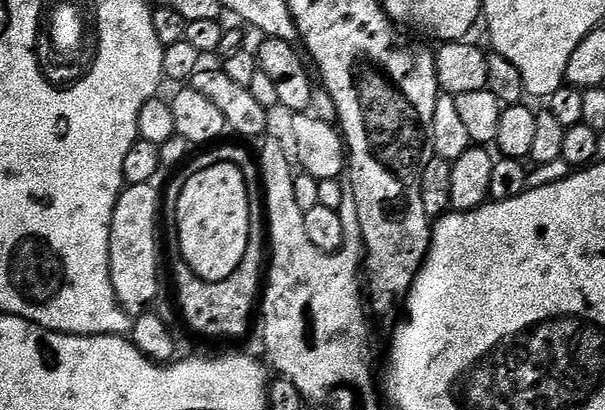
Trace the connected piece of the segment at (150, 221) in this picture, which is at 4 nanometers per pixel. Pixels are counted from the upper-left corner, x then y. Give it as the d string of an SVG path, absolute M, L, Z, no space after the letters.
M155 183L130 184L120 193L112 215L110 230L110 270L116 297L129 314L147 312L160 292L160 240L156 237L156 219L160 216L160 192Z

